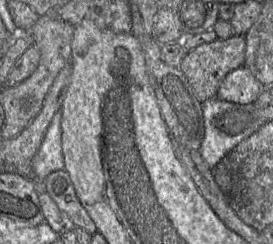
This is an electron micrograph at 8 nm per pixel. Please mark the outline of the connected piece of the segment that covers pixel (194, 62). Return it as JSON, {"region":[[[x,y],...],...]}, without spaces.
{"region":[[[234,35],[228,39],[217,38],[188,51],[179,65],[194,94],[202,103],[216,97],[225,76],[245,64],[246,39],[244,35]]]}

